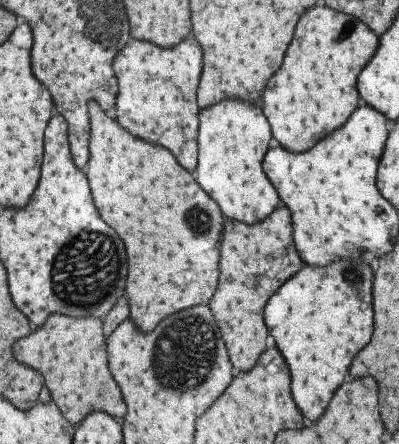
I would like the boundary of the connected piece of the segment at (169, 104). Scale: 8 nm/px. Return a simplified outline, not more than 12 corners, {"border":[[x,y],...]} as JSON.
{"border":[[194,38],[126,44],[112,116],[196,168]]}

